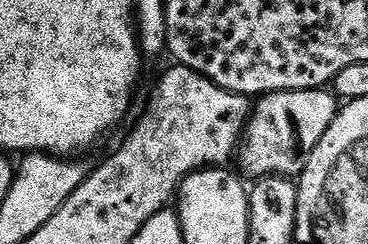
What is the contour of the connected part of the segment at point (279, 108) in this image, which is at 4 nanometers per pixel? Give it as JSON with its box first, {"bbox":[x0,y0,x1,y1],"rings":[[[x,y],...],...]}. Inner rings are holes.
{"bbox":[237,88,337,178],"rings":[[[326,88],[298,89],[280,93],[264,93],[254,102],[251,120],[243,131],[237,154],[237,165],[251,176],[298,178],[307,165],[309,155],[321,143],[321,135],[333,123],[337,98]]]}

